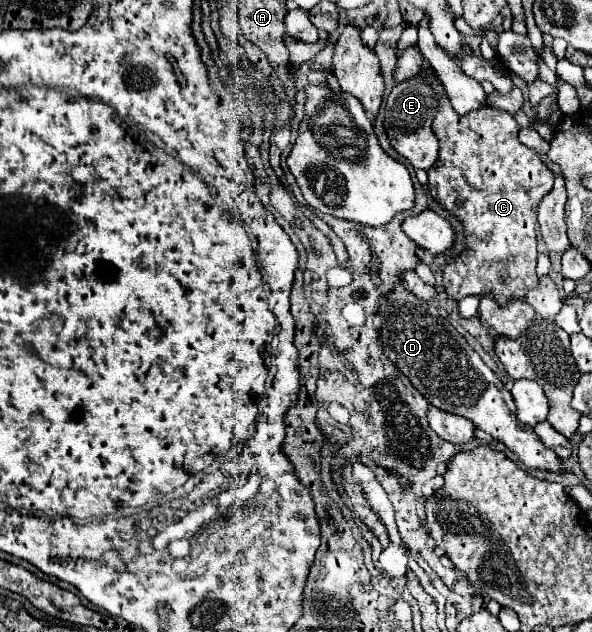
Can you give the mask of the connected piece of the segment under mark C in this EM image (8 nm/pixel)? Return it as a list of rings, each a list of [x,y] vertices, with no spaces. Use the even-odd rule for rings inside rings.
[[[429,69],[425,79],[437,89],[439,95],[439,113],[433,121],[433,131],[439,139],[439,159],[429,169],[429,189],[437,203],[441,203],[449,213],[453,213],[465,225],[467,251],[447,263],[443,279],[445,291],[455,301],[461,301],[467,295],[487,295],[491,293],[499,305],[507,305],[509,299],[523,299],[531,287],[537,285],[537,205],[541,197],[545,197],[553,189],[553,173],[543,165],[537,153],[525,147],[519,139],[519,125],[515,117],[503,109],[481,107],[479,111],[471,111],[465,117],[459,117],[447,95],[445,87],[437,79],[435,71]]]

